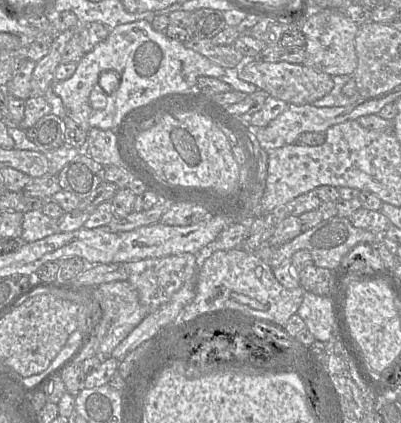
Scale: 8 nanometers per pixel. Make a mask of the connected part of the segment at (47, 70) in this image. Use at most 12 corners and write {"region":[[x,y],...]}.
{"region":[[78,26],[60,32],[36,63],[30,97],[44,96]]}

